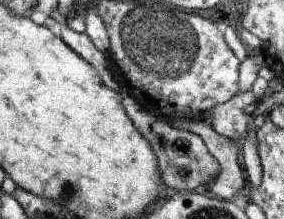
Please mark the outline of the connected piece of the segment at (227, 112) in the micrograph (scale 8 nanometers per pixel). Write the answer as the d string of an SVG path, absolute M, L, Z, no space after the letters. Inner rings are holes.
M244 91L214 107L211 121L213 129L241 146L248 137L248 126L253 118L245 112L245 108L254 102L252 92Z

